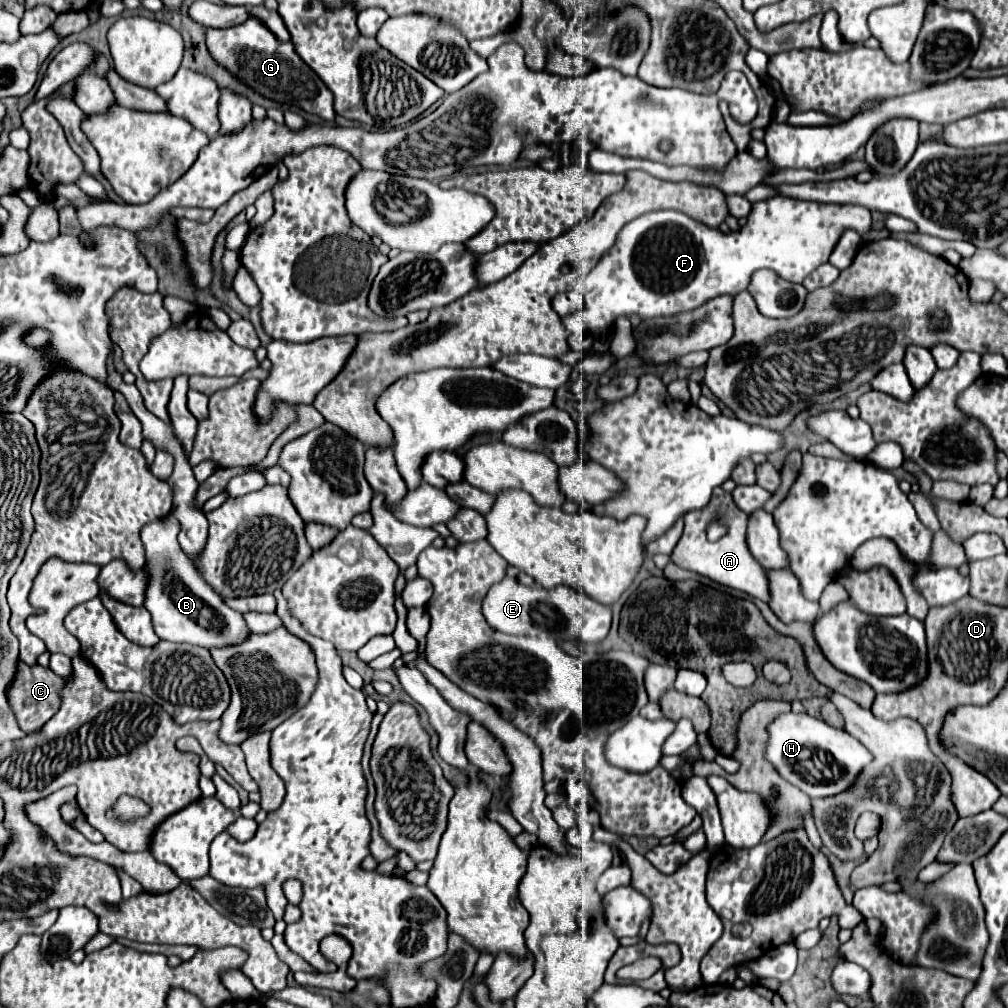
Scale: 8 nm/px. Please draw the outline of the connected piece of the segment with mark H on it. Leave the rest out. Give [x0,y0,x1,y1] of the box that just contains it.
[765,713,873,799]

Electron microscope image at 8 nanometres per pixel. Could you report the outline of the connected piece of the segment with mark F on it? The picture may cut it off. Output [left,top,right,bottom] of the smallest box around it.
[577,195,871,341]

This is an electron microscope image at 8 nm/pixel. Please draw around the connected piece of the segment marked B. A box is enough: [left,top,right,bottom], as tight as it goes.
[141,515,251,647]

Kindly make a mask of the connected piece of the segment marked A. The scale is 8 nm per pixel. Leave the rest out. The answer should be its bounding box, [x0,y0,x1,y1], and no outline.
[671,487,771,603]

